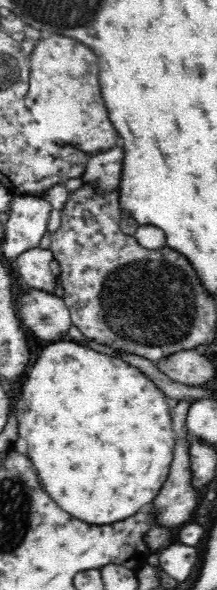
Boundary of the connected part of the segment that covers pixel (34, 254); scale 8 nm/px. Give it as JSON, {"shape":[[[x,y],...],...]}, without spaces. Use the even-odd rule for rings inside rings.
{"shape":[[[30,248],[17,257],[17,271],[30,287],[52,292],[56,275],[50,265],[54,259],[51,250]]]}

